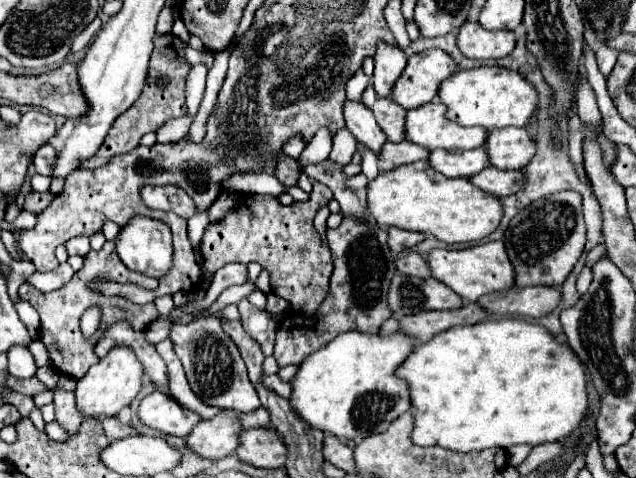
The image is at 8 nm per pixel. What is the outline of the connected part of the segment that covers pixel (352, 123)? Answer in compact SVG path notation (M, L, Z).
M345 102L343 116L349 132L357 138L357 142L361 142L365 148L371 148L379 156L383 144L387 142L387 136L379 128L373 112L361 102Z

